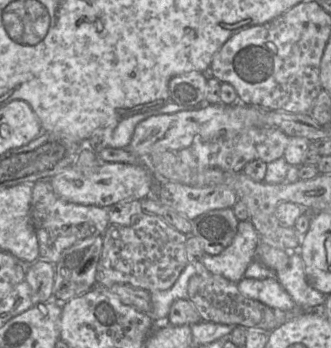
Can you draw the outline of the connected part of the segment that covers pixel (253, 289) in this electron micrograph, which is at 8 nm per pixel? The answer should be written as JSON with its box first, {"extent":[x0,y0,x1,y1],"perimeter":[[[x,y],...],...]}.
{"extent":[237,277,297,311],"perimeter":[[[243,277],[237,285],[242,295],[269,307],[290,311],[297,306],[276,277],[265,279]]]}

